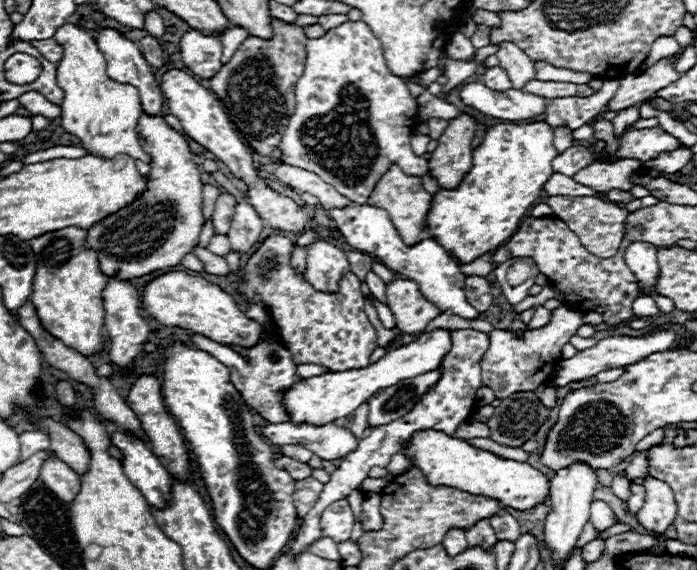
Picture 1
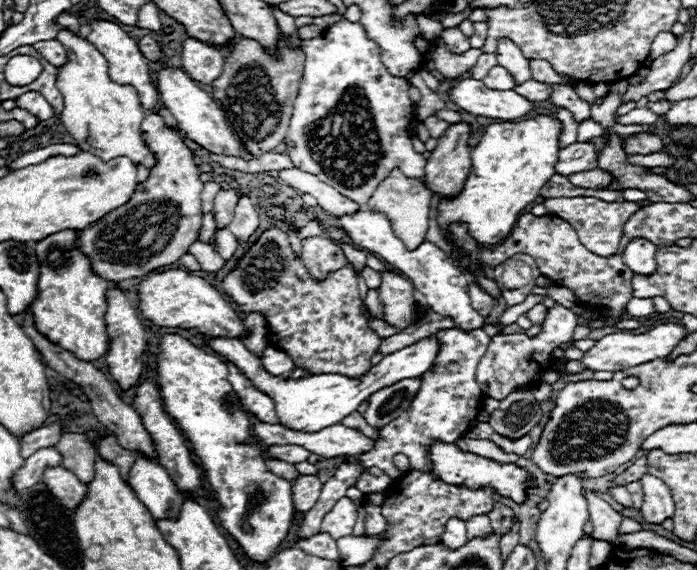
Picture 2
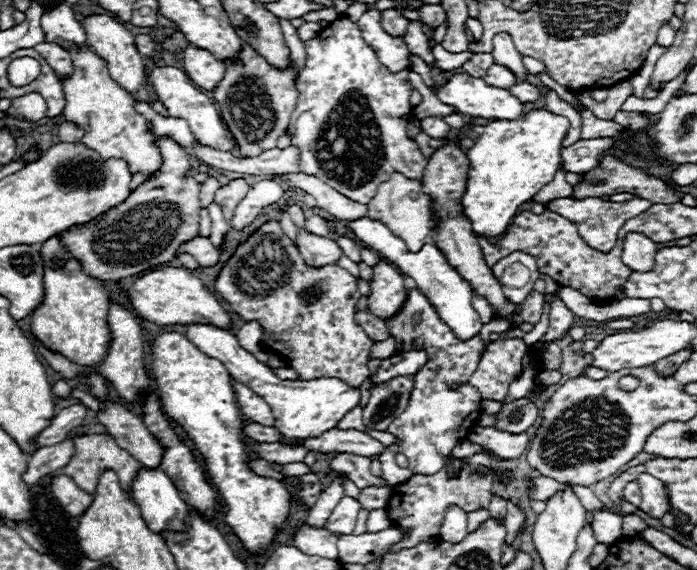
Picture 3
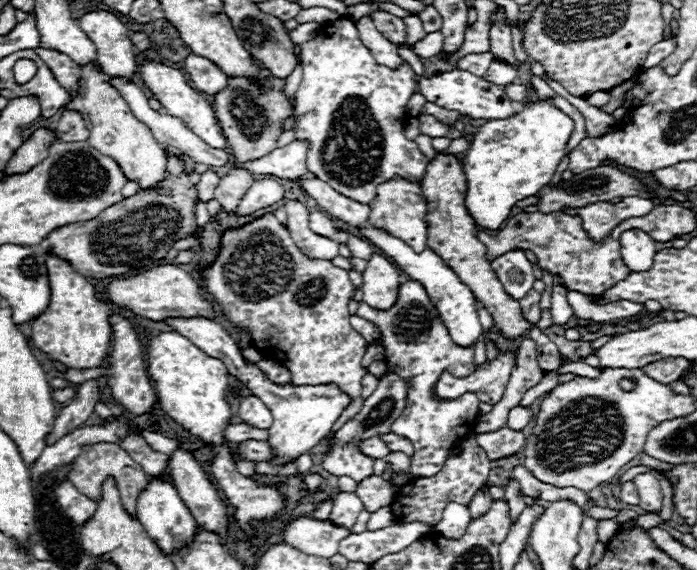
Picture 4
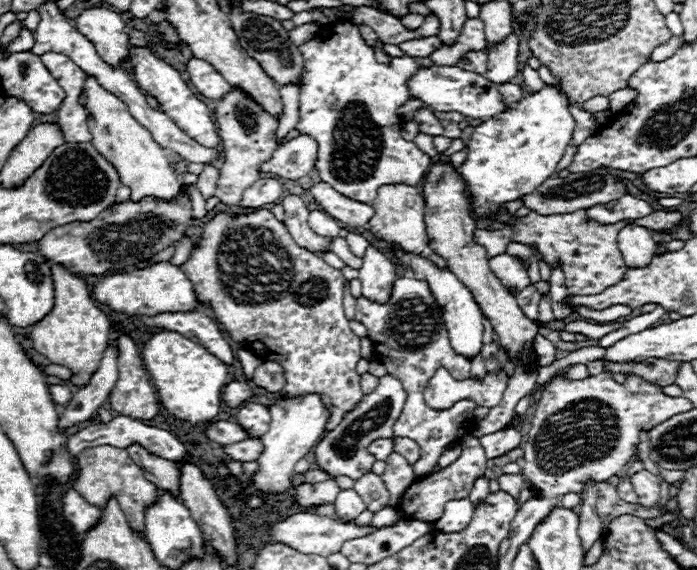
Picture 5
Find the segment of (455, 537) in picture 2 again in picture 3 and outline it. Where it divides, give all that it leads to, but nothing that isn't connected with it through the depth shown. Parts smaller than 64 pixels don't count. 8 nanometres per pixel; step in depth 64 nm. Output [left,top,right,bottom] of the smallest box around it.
[440,506,468,544]

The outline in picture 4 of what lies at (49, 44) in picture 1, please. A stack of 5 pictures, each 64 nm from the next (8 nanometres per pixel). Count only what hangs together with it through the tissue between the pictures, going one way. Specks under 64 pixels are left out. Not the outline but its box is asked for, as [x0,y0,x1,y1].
[36,48,82,100]

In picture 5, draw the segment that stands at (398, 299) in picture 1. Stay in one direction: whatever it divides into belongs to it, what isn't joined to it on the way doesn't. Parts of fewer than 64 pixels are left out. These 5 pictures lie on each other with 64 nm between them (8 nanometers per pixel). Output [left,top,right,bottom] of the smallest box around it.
[358,246,396,302]

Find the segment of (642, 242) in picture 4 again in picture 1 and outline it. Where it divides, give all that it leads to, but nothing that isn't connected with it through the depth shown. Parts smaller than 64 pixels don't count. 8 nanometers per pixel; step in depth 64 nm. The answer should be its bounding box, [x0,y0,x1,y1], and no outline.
[626,242,658,296]

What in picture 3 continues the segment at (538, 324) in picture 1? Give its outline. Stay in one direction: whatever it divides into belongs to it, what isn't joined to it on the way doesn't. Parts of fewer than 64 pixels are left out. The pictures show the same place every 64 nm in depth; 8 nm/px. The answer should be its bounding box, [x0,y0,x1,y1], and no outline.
[520,292,544,324]

